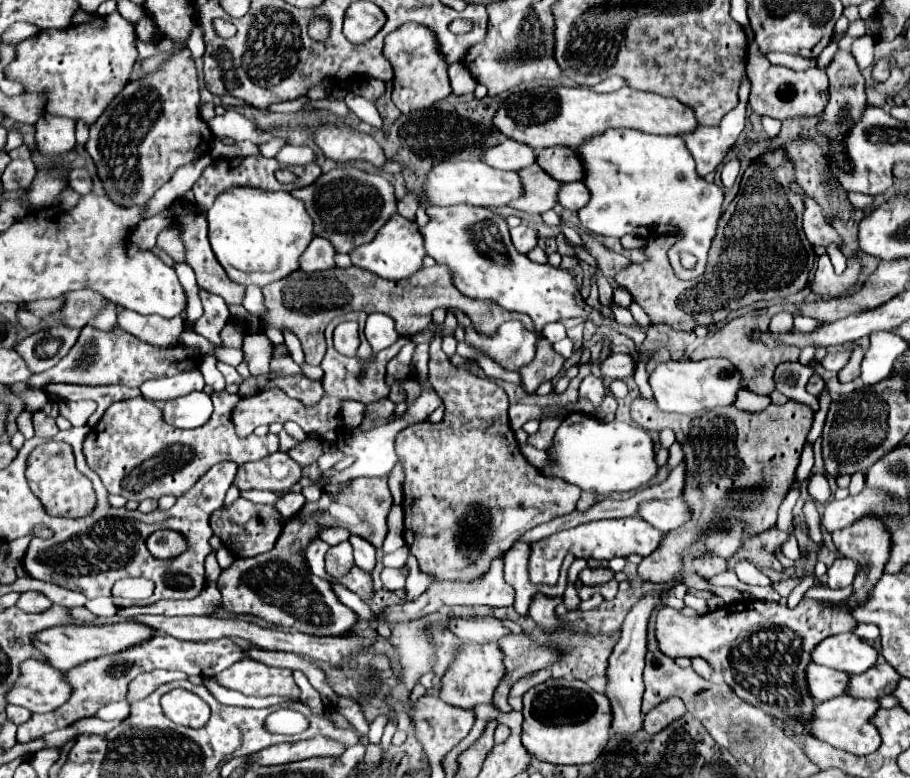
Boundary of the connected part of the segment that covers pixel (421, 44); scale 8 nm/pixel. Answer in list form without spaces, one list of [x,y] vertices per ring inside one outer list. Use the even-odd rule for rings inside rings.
[[[405,23],[403,27],[389,33],[384,40],[383,54],[395,67],[393,79],[393,103],[401,113],[425,109],[451,93],[449,79],[447,79],[447,63],[437,53],[435,35],[419,25],[419,23]]]

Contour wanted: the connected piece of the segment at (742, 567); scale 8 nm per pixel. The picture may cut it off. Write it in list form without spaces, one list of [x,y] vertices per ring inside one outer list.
[[[745,561],[737,563],[735,573],[737,573],[741,583],[747,583],[747,585],[771,585],[769,577],[763,571],[759,571],[757,567],[753,567],[751,563],[745,563]]]

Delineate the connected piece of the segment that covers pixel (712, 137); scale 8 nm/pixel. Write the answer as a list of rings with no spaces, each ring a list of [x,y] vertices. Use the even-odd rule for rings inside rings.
[[[744,77],[738,92],[740,103],[731,113],[725,115],[721,127],[700,125],[692,133],[679,135],[695,159],[699,177],[707,177],[709,173],[713,173],[723,163],[725,153],[739,139],[739,133],[745,127],[745,111],[750,89],[751,82]]]

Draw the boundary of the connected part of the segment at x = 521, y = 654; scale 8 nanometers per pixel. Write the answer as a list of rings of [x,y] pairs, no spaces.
[[[525,633],[503,637],[499,641],[499,649],[503,651],[505,675],[493,693],[491,705],[497,711],[507,713],[507,711],[511,711],[511,707],[507,703],[507,693],[509,693],[511,685],[517,679],[521,679],[533,671],[553,665],[559,659],[559,655],[551,647],[533,647],[533,643],[529,643],[529,635],[525,635]]]

